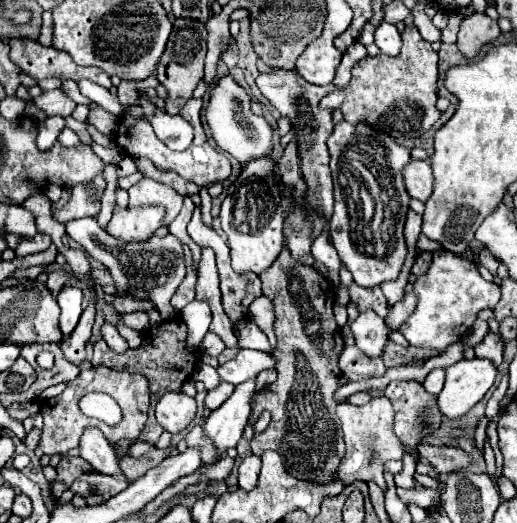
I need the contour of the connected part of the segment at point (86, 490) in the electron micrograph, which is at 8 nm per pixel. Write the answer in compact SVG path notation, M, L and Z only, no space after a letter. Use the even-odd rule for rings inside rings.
M84 472L72 482L70 490L76 492L76 496L82 496L88 506L96 506L96 504L106 502L114 494L122 492L126 486L128 486L126 478L120 480L108 474L100 474L100 472Z

